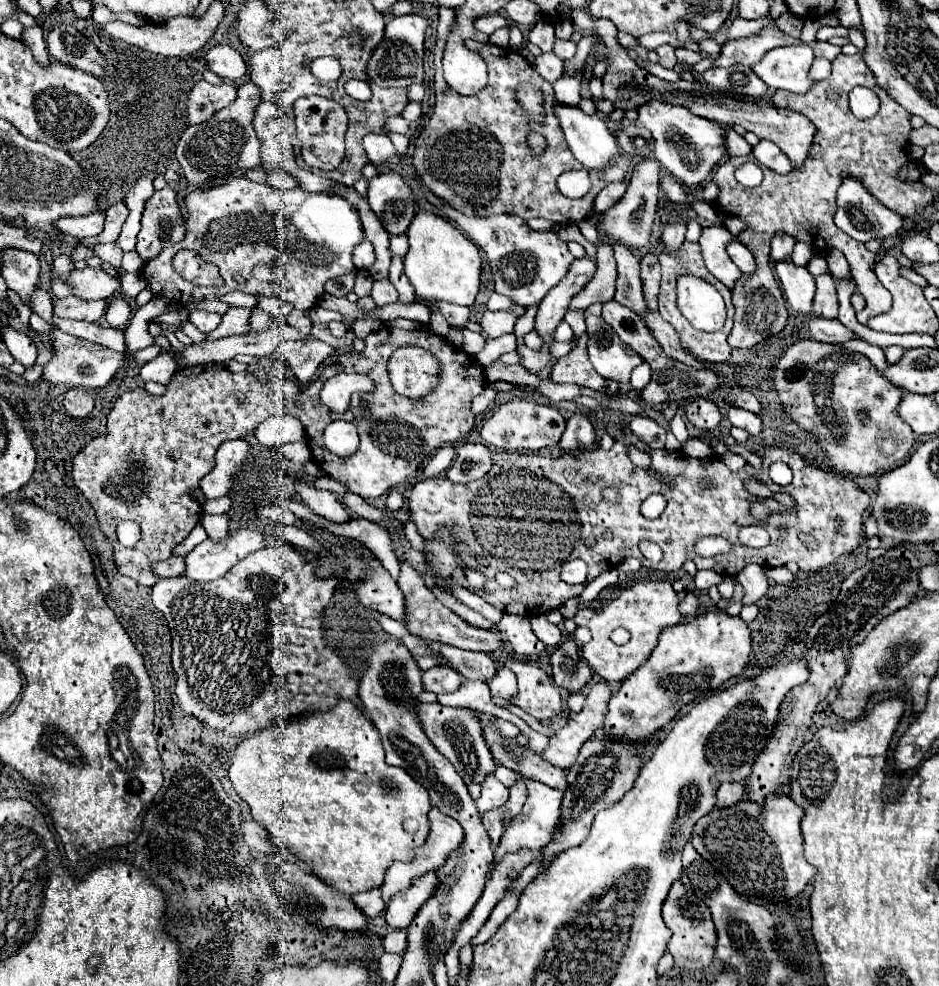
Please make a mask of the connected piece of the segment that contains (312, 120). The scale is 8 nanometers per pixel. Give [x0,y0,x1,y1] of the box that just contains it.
[295,95,349,169]

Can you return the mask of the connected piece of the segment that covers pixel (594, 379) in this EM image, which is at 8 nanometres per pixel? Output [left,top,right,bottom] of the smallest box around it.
[551,335,619,393]

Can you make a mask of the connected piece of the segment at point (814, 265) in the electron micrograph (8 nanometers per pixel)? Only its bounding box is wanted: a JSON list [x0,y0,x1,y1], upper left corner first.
[807,257,829,277]

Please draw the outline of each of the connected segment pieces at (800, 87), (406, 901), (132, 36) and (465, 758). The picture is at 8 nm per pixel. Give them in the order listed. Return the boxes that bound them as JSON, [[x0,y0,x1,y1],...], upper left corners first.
[[753,45,813,93],[385,871,439,929],[103,1,225,57],[417,703,495,783]]

